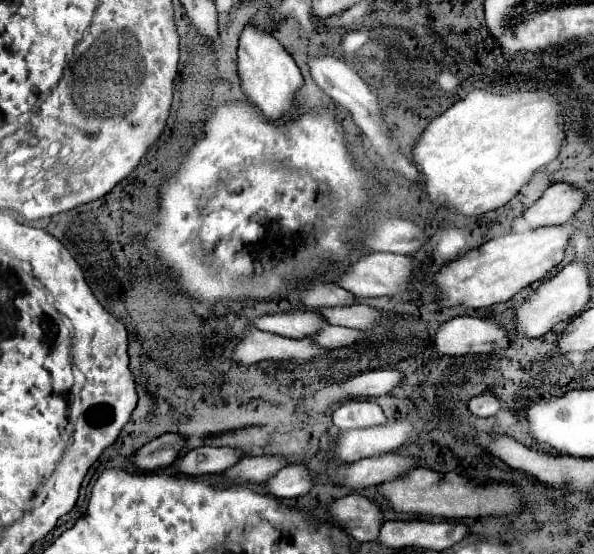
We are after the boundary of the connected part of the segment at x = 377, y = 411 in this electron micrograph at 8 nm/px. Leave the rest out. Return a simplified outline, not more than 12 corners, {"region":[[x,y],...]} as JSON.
{"region":[[347,400],[333,410],[339,430],[375,428],[387,422],[369,400]]}

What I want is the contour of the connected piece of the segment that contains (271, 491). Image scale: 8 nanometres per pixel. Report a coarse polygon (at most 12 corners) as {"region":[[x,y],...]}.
{"region":[[285,466],[263,484],[273,498],[307,494],[315,480],[305,466]]}

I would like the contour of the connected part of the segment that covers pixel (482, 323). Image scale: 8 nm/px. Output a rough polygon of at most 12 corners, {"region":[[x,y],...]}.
{"region":[[475,316],[451,318],[435,336],[437,356],[509,346],[505,330]]}

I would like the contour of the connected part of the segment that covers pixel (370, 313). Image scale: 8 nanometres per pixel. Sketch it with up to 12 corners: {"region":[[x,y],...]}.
{"region":[[371,306],[317,308],[329,324],[367,330],[381,316]]}

